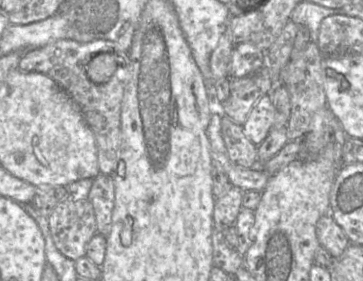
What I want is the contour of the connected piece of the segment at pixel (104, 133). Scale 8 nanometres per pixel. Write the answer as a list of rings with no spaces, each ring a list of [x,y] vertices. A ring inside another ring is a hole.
[[[59,39],[43,47],[25,51],[18,64],[18,69],[22,72],[47,75],[74,100],[94,134],[100,173],[107,175],[111,175],[116,166],[121,143],[121,103],[129,80],[129,71],[126,69],[126,64],[129,64],[128,51],[121,51],[116,45],[115,42],[103,39],[90,42]],[[99,53],[111,53],[117,61],[113,76],[103,84],[93,83],[86,73],[88,63]]]

